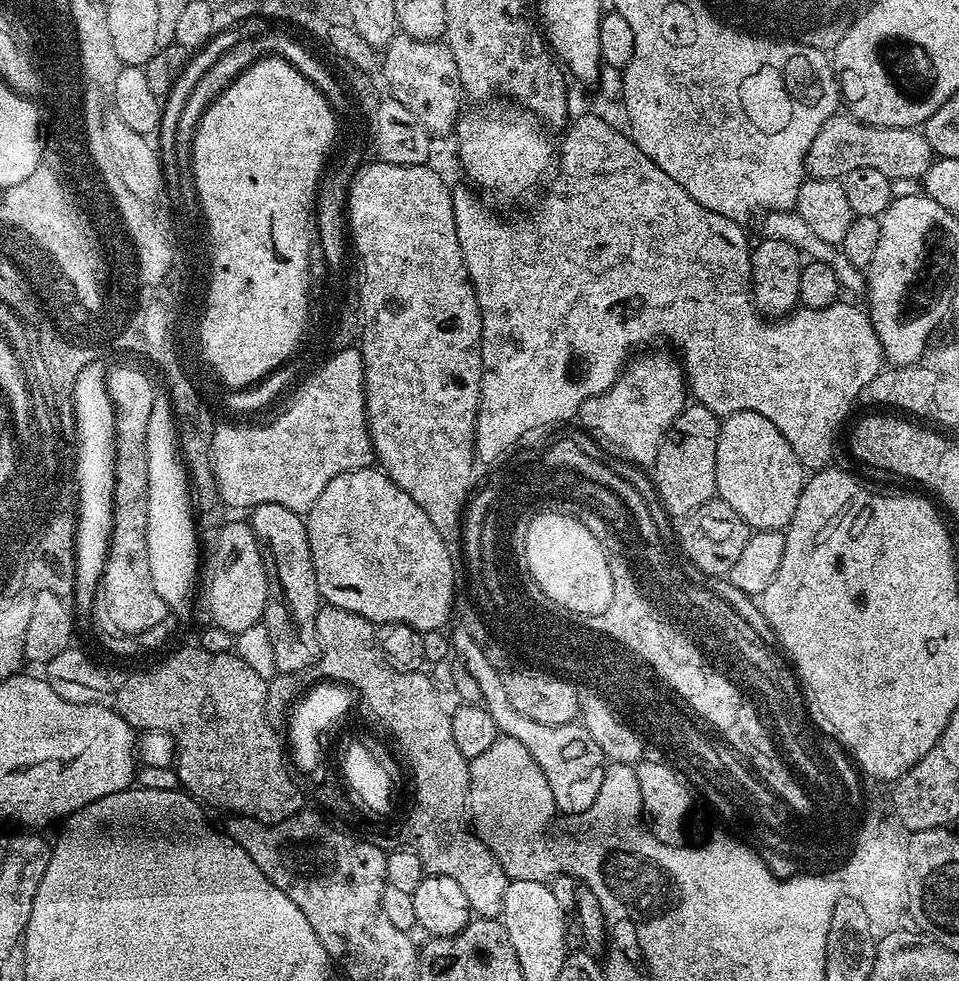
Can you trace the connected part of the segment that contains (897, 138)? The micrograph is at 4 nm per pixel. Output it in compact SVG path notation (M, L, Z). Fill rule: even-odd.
M847 114L831 116L818 130L804 159L805 173L813 180L840 180L850 170L879 170L890 181L919 181L930 170L934 153L920 128L870 128Z

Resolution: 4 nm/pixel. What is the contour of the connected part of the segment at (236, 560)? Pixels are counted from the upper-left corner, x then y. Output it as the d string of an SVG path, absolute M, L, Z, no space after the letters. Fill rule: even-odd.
M240 520L224 522L218 534L217 550L215 551L213 564L213 577L206 581L208 593L204 600L208 603L208 612L212 615L211 623L217 628L233 634L239 634L242 630L250 630L250 626L261 623L268 601L268 571L264 568L264 555L260 553L260 544L251 523Z

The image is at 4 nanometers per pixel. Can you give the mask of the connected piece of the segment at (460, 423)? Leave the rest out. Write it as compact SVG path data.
M375 162L376 164L365 163L355 171L352 183L348 190L348 200L352 203L352 222L355 224L356 240L359 241L360 252L363 252L364 267L367 275L364 276L364 313L367 321L367 331L364 331L364 349L360 351L360 357L364 363L364 416L368 419L368 436L372 440L372 451L374 460L387 476L392 479L402 490L406 490L406 494L410 494L410 498L414 498L414 502L418 502L418 506L422 506L422 510L426 510L426 518L430 518L430 522L434 522L434 530L438 530L438 534L442 534L442 538L450 546L456 546L462 540L462 521L466 515L466 505L469 503L470 497L473 495L472 490L472 467L478 464L476 455L476 419L478 418L478 410L480 409L480 383L484 377L484 363L480 357L480 307L478 306L478 298L475 290L472 289L472 283L468 277L468 265L464 263L462 258L462 250L458 246L458 230L454 226L454 208L452 206L452 193L449 185L444 185L444 180L438 173L428 164L419 164L418 166L398 166L397 164L386 164L383 162Z

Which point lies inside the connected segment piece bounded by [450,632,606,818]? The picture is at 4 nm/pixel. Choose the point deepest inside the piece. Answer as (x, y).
(573, 764)

